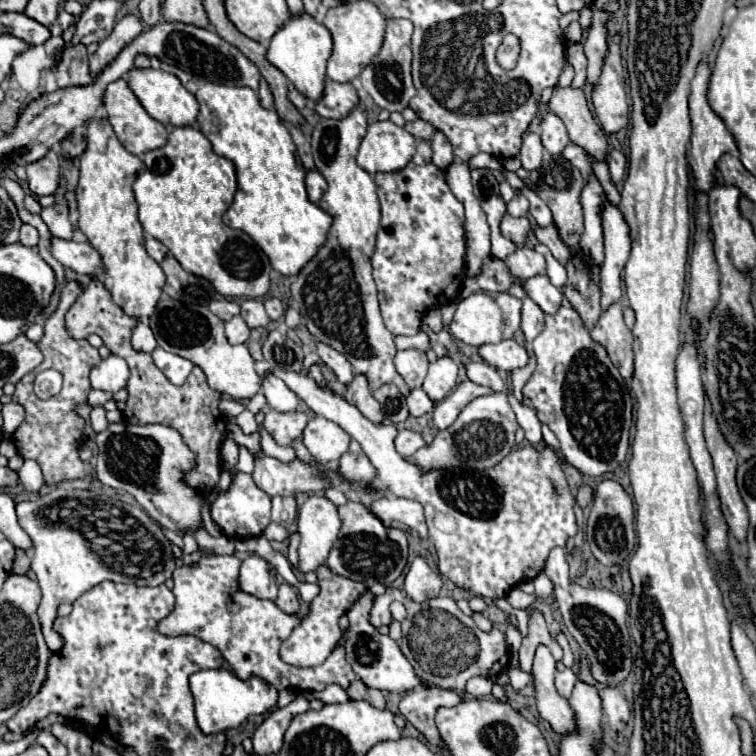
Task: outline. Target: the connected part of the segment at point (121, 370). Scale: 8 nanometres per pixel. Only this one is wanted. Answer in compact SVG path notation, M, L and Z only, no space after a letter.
M115 354L109 358L101 360L93 370L91 370L91 386L97 390L105 392L117 392L125 388L127 378L129 378L129 368L127 362Z

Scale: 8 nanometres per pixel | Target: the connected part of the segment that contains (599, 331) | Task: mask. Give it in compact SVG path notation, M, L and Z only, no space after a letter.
M615 302L607 310L603 310L595 328L591 328L589 334L595 342L607 348L611 362L619 368L621 376L629 378L633 372L633 334L623 322L621 302Z

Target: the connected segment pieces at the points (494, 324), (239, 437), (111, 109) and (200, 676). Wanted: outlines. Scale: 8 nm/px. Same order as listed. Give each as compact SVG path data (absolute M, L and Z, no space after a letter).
M475 292L467 298L463 298L455 310L455 316L451 320L451 326L449 326L451 334L469 344L469 346L479 346L479 344L497 344L499 340L503 340L503 316L501 316L501 308L495 304L495 300L485 294L485 292Z
M229 424L227 430L229 430L229 436L231 436L237 444L245 446L245 448L251 452L251 456L255 458L253 480L255 480L255 484L257 484L263 492L267 492L269 496L277 496L277 494L279 494L279 496L297 496L297 494L325 492L327 488L333 486L333 480L335 480L335 478L341 478L343 482L351 484L351 482L339 472L339 468L331 470L331 474L329 474L329 472L325 472L323 468L319 468L319 464L317 464L315 460L311 460L311 462L303 462L303 460L295 458L293 462L281 462L281 460L277 460L277 458L267 456L267 454L263 452L263 448L261 448L261 434L259 434L259 432L243 434L235 424Z
M123 78L111 82L107 88L105 88L105 94L103 94L103 106L107 108L107 114L109 114L109 124L113 126L113 132L115 136L119 138L119 142L135 156L139 154L145 154L149 150L155 150L155 148L161 148L165 142L167 142L167 128L157 122L155 118L151 118L147 114L147 110L141 106L141 102L135 98L135 94L131 92L131 88L127 86L127 82Z
M227 668L215 670L199 670L189 678L193 700L195 700L195 716L197 724L205 734L215 734L221 730L237 728L251 714L265 714L277 704L277 690L261 680L259 676L251 676L241 680L235 672Z

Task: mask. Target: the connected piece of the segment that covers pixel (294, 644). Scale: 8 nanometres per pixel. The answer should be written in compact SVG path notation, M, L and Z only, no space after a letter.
M321 564L317 570L317 584L321 592L313 598L309 612L301 616L299 626L293 628L291 636L281 644L281 660L291 666L319 666L325 662L325 658L333 652L335 644L341 640L341 628L337 624L339 616L343 616L351 604L367 590L363 582L349 580L341 574L335 574L327 568L327 564Z

